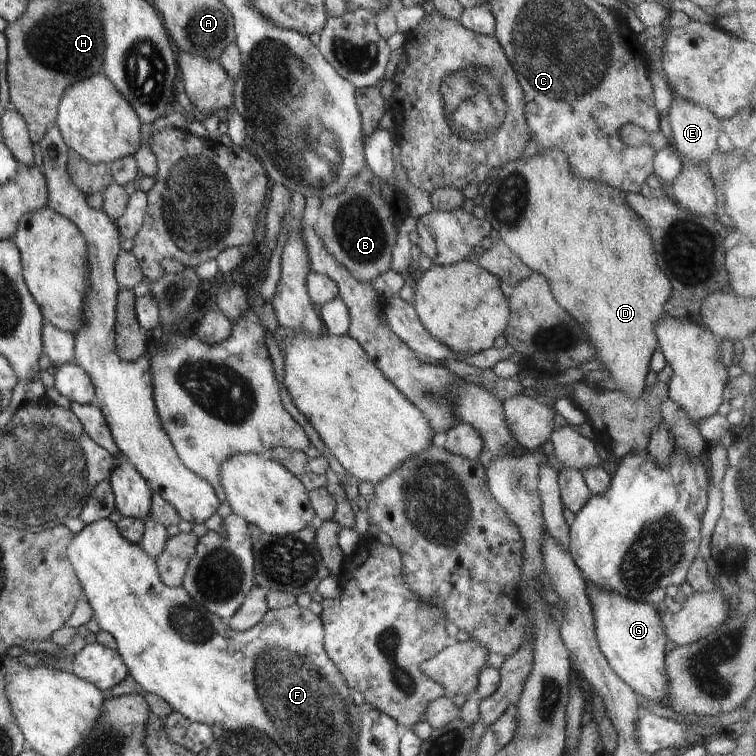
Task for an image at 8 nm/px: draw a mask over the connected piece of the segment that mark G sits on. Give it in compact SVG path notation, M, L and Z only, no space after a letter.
M587 584L586 590L594 616L596 640L612 670L635 694L658 703L664 701L669 690L665 661L670 645L661 624L662 608L634 601L620 592L610 592L594 584Z

